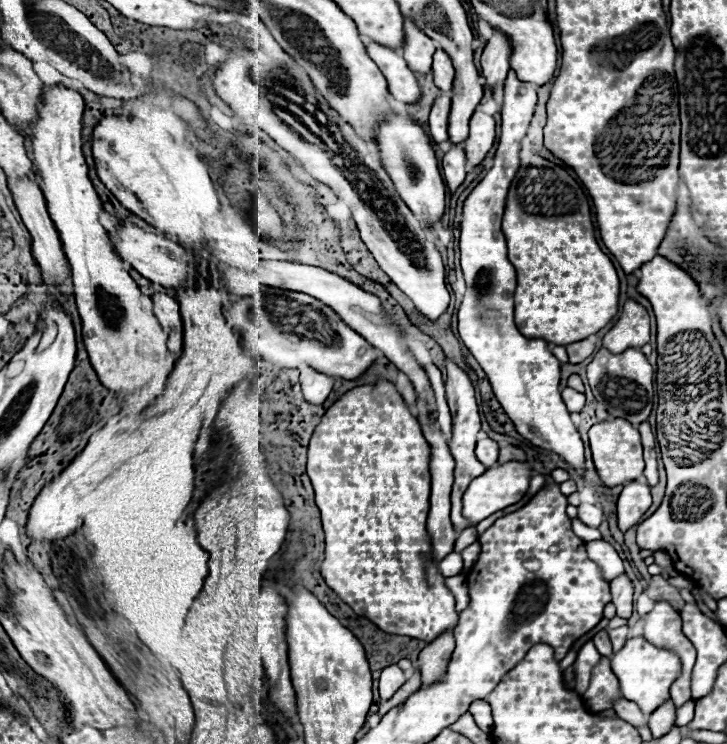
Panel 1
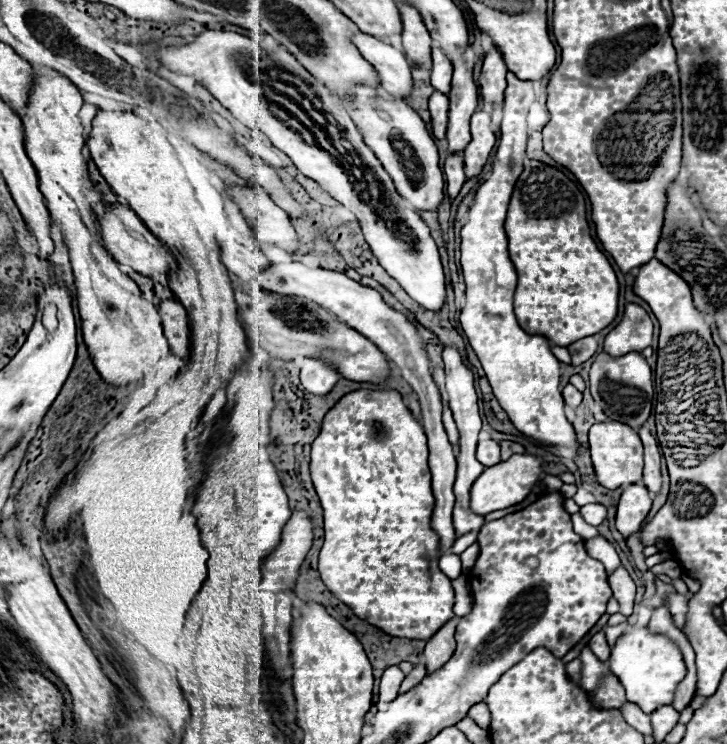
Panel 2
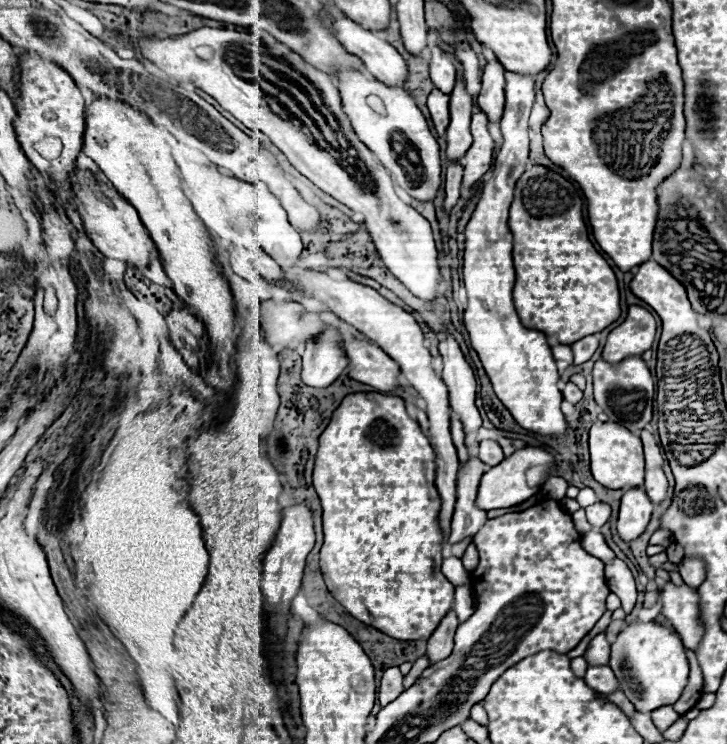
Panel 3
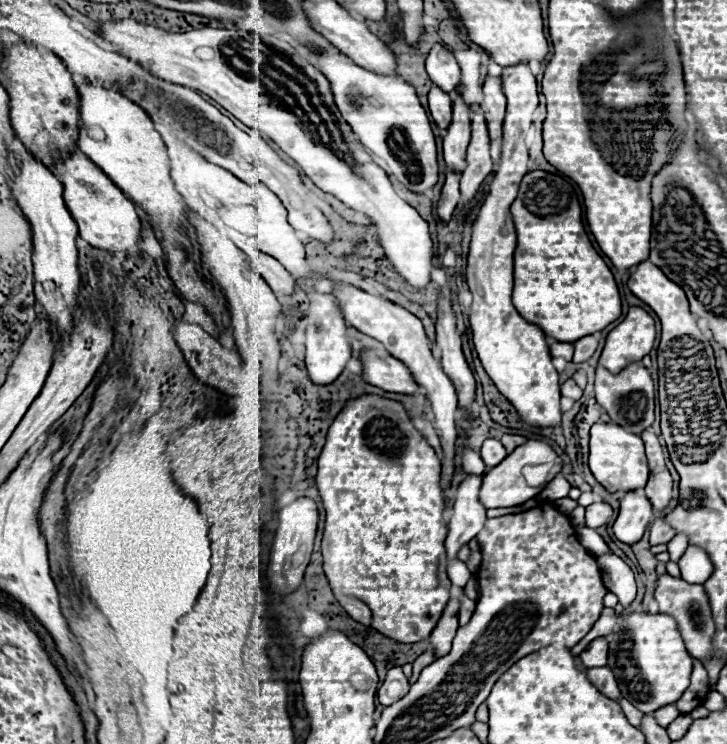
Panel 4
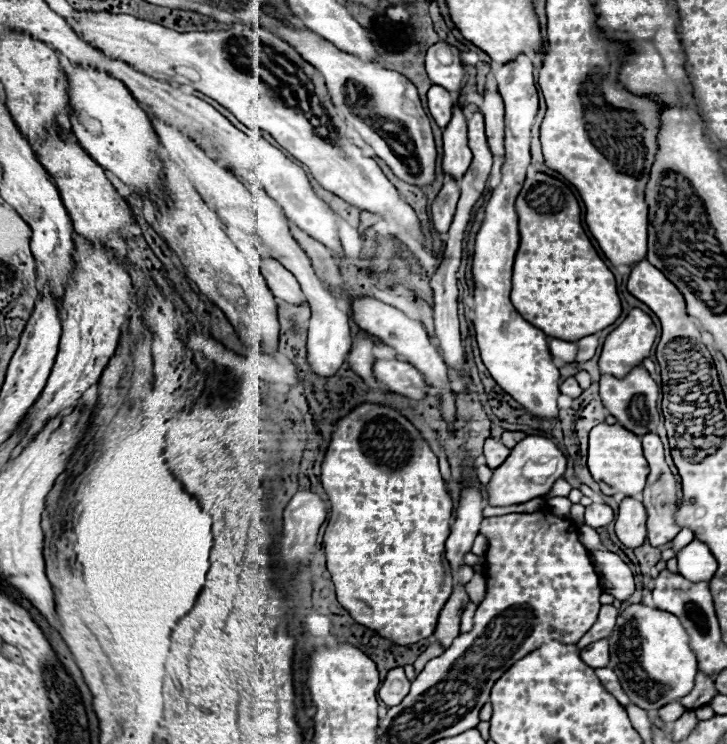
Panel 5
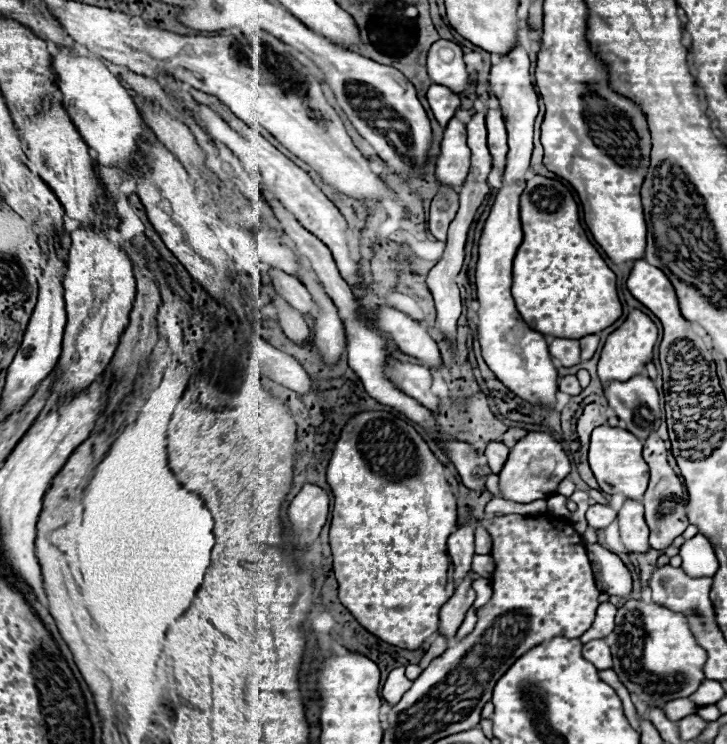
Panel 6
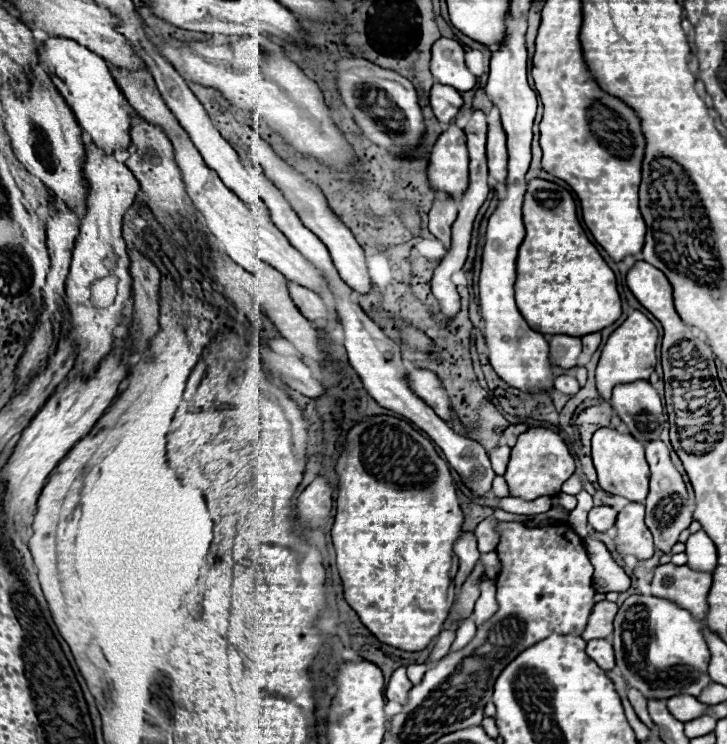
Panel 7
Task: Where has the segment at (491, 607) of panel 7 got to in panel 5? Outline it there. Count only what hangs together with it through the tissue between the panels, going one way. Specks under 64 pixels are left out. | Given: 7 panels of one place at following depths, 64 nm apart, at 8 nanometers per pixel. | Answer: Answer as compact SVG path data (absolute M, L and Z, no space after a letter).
M474 574L474 578L466 584L466 592L470 594L470 600L474 604L480 604L486 598L486 578L480 574Z

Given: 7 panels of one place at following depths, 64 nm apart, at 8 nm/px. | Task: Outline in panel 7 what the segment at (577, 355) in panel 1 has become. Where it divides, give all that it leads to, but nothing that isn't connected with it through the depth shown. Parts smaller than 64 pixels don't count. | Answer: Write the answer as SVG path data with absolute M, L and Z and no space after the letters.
M590 334L590 336L582 336L582 344L584 344L584 354L592 356L598 346L600 346L600 334Z

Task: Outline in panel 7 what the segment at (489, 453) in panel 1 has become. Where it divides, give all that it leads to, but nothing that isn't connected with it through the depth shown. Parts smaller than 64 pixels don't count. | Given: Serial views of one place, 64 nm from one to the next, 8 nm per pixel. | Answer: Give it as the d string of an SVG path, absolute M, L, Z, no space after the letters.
M500 446L496 448L492 454L490 454L490 460L492 460L492 468L498 476L504 476L506 474L506 468L508 468L508 460L510 460L510 448L508 446Z

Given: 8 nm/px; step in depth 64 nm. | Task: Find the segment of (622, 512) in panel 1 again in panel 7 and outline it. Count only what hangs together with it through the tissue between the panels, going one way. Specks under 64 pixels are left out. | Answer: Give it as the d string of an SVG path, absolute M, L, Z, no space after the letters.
M630 502L616 520L618 526L618 552L622 558L634 556L636 560L648 560L654 556L654 540L644 524L644 506Z

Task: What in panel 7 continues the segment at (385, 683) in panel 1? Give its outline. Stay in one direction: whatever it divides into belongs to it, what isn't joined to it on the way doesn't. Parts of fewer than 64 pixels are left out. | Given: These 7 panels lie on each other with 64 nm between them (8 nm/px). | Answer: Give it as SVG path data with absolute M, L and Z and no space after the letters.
M398 668L392 674L390 682L386 684L386 690L384 690L386 700L396 700L396 702L404 704L406 702L406 694L410 692L410 688L412 688L412 682L406 676L406 668Z

